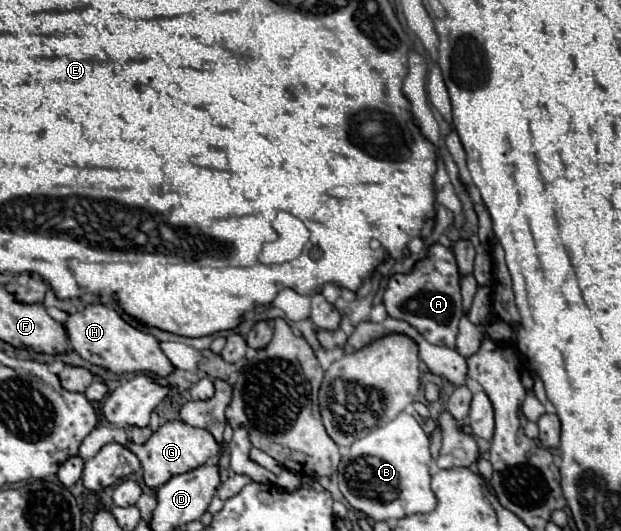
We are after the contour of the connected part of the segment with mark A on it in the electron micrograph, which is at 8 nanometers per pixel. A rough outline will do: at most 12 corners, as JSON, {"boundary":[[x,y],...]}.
{"boundary":[[430,247],[384,291],[390,317],[454,347],[462,317],[450,249]]}

